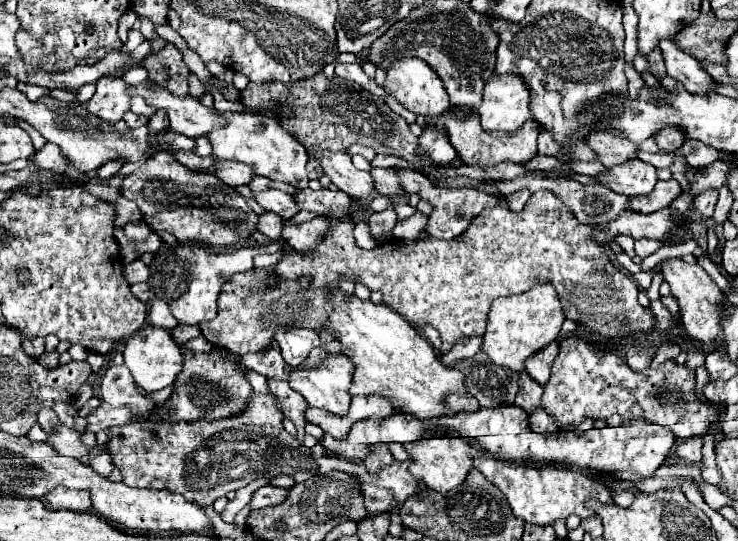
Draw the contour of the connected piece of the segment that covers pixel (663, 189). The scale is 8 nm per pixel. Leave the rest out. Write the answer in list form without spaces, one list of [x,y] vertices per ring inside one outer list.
[[[676,179],[658,181],[658,185],[654,187],[654,193],[648,193],[646,197],[632,197],[628,205],[634,211],[650,213],[650,211],[658,211],[658,209],[670,207],[672,201],[676,197],[680,197],[680,195],[682,195],[682,185]]]

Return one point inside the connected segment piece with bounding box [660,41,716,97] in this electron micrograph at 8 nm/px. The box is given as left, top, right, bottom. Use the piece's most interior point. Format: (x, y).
(682, 67)

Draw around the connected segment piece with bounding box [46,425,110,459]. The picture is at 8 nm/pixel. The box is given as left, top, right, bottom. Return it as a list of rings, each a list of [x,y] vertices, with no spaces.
[[[64,425],[60,427],[58,435],[48,435],[46,441],[50,441],[50,443],[54,445],[54,449],[58,449],[62,455],[70,455],[70,457],[76,457],[76,459],[80,459],[80,457],[96,457],[96,455],[100,455],[100,453],[108,453],[108,455],[110,455],[110,451],[108,451],[108,449],[102,451],[100,445],[88,449],[88,447],[82,443],[80,435],[78,435],[76,431],[66,429]]]

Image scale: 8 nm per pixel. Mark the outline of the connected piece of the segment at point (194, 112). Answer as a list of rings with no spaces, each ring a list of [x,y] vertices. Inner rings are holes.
[[[144,83],[136,85],[138,93],[146,99],[146,105],[154,109],[166,109],[170,115],[170,125],[176,133],[186,133],[186,137],[200,137],[214,129],[214,125],[222,125],[222,119],[214,109],[200,105],[194,97],[176,97],[162,87],[148,89]]]

